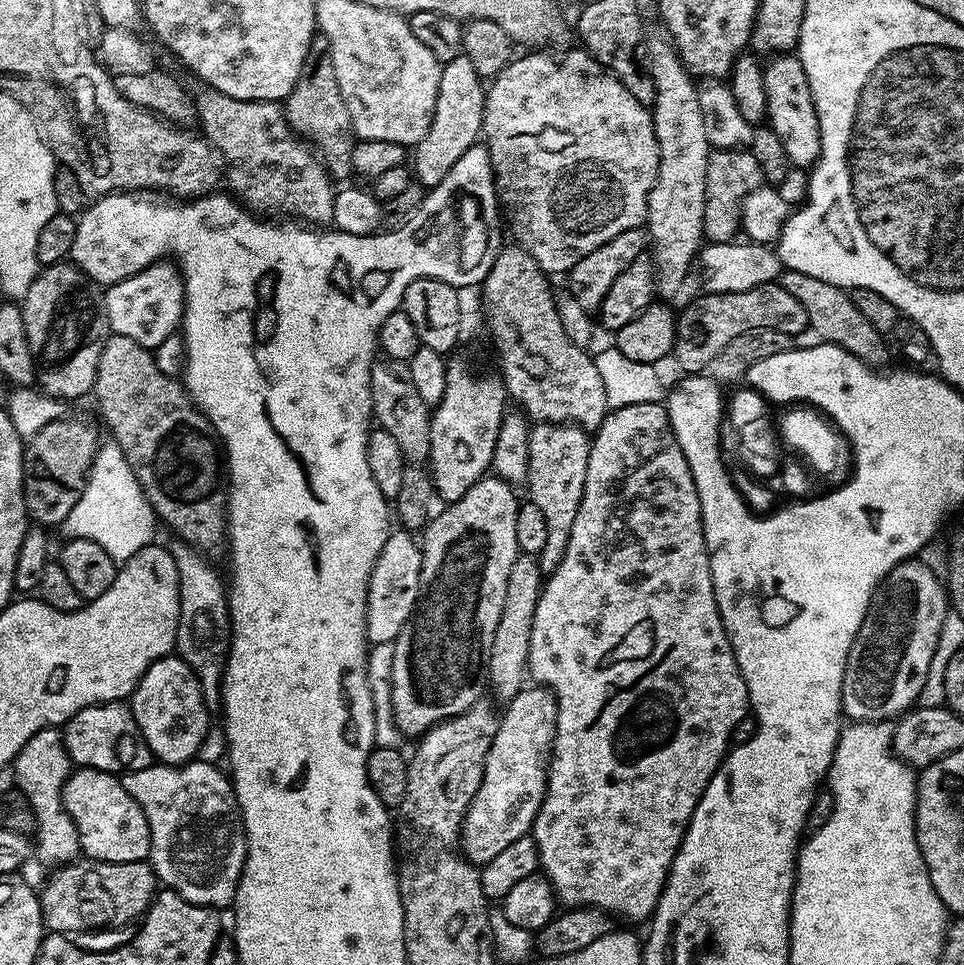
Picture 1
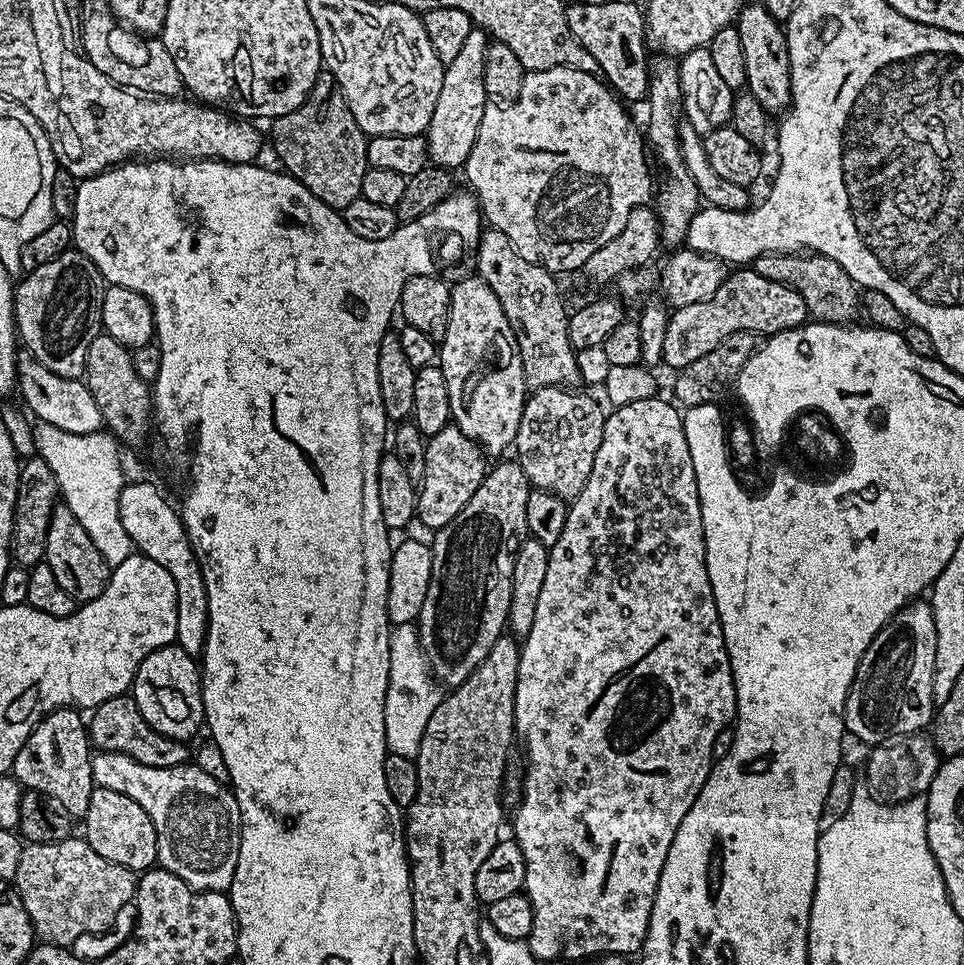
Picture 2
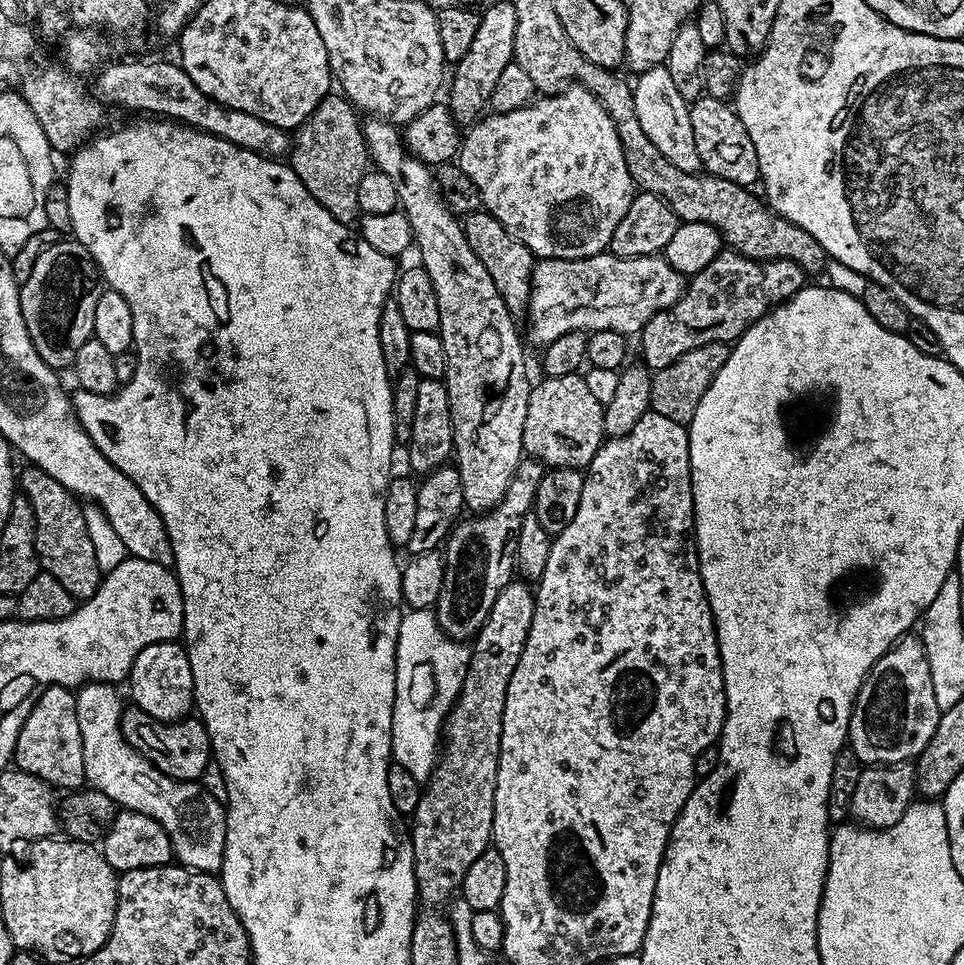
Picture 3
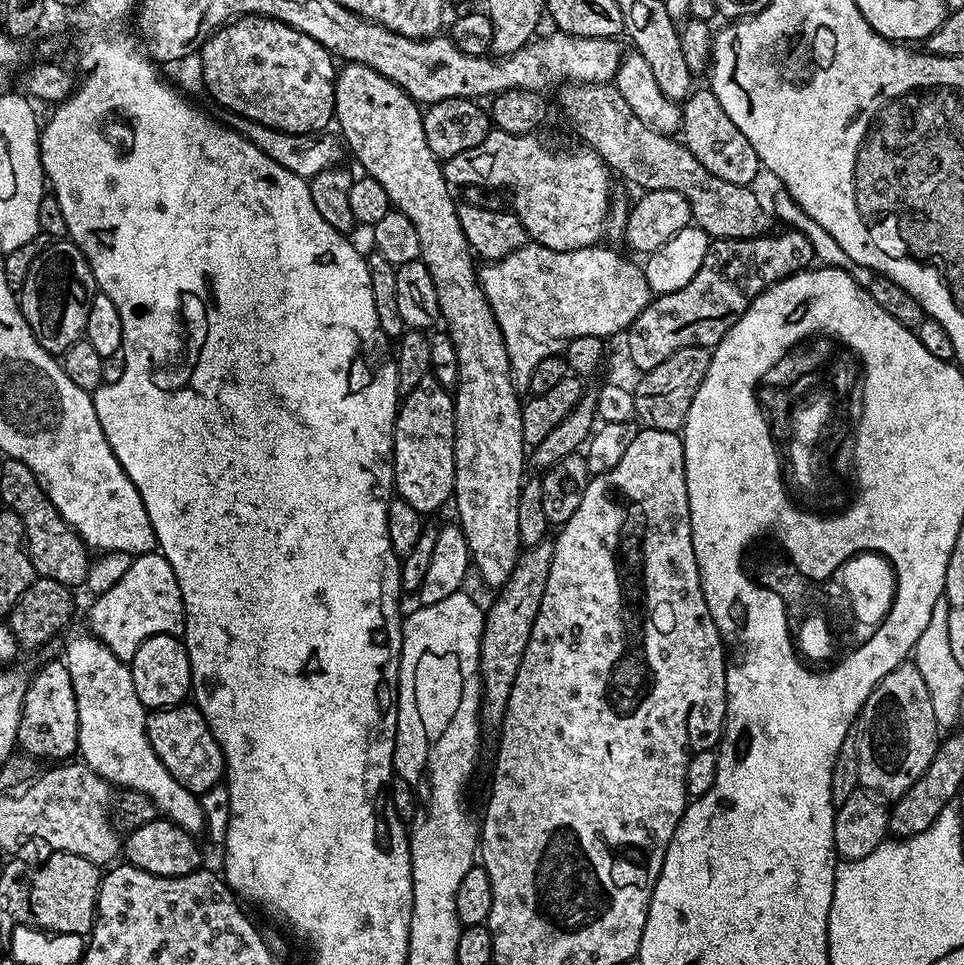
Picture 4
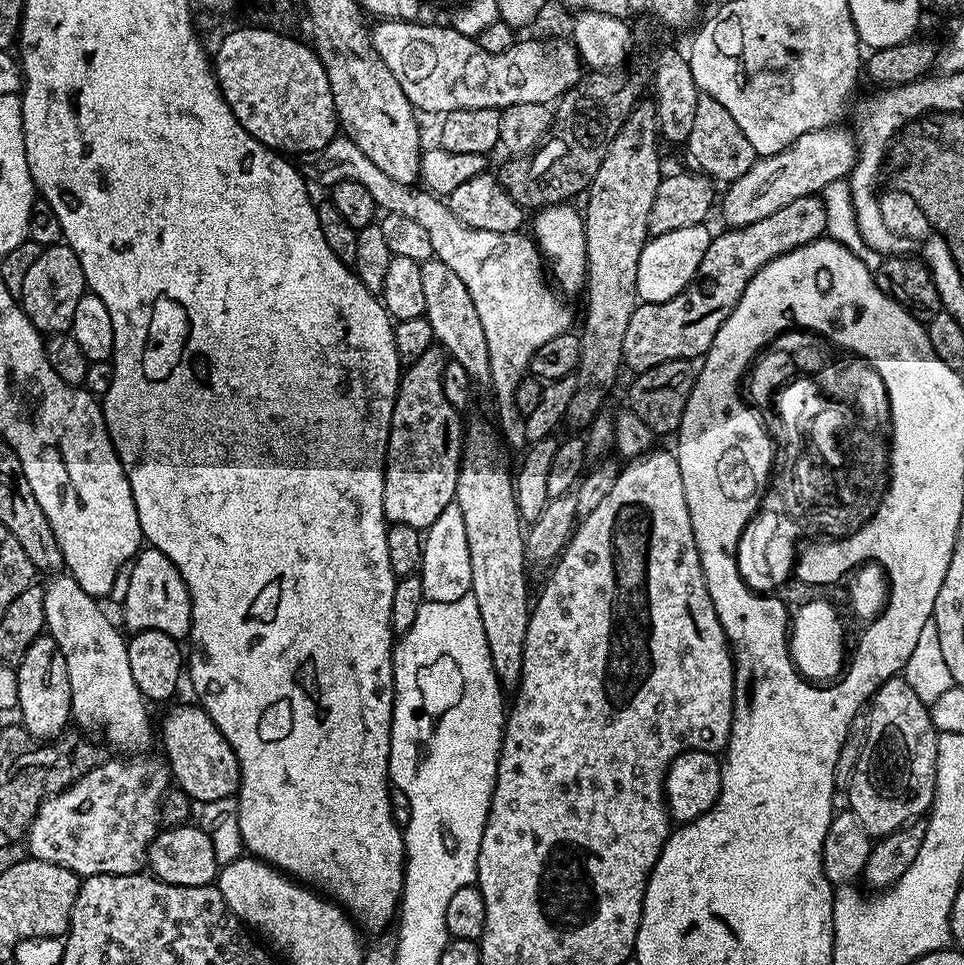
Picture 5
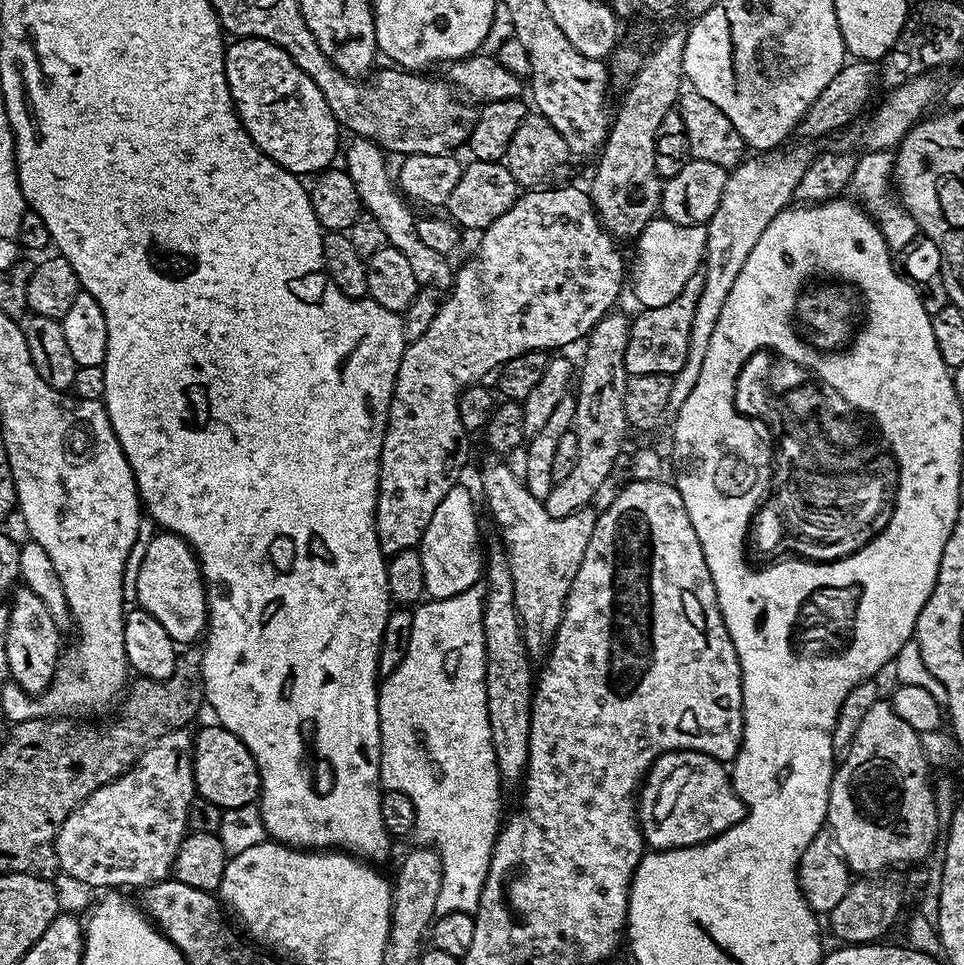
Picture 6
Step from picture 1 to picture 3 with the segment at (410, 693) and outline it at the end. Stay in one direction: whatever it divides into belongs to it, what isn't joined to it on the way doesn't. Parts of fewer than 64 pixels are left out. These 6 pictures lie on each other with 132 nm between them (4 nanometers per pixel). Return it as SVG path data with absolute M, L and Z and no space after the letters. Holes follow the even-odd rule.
M521 459L516 467L516 477L510 482L504 497L487 512L469 515L469 520L461 519L448 533L448 539L442 545L444 577L441 593L434 605L438 626L447 636L475 637L486 622L486 614L490 614L490 606L494 606L494 598L498 598L498 594L502 594L505 586L514 579L514 538L524 517L532 512L534 494L538 494L538 482L542 482L545 471L545 465L539 460Z

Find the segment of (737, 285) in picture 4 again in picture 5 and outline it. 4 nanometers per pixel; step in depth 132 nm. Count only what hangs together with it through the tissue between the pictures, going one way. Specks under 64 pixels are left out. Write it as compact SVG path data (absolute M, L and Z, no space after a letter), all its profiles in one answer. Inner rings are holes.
M819 195L794 198L790 206L782 206L782 210L774 210L767 218L758 218L758 222L750 222L741 228L728 228L724 233L713 235L710 246L706 246L706 254L702 254L702 262L698 262L698 270L694 278L679 294L666 302L657 304L637 303L634 314L630 314L630 326L626 326L626 342L622 342L624 355L623 367L633 368L639 374L671 360L691 360L703 357L709 346L716 340L718 330L726 318L738 306L746 286L750 286L750 278L762 270L774 258L782 254L790 254L790 250L798 250L810 242L821 239L826 233L826 206Z

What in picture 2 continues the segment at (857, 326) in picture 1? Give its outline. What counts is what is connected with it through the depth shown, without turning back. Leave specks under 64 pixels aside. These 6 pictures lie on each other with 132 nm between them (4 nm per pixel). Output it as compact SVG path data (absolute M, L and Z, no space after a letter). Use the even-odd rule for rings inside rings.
M768 252L754 261L754 270L762 274L762 278L770 278L798 290L813 321L822 324L852 324L855 316L861 315L861 289L850 278L850 274L846 274L846 270L834 262L834 258L823 256L821 252Z

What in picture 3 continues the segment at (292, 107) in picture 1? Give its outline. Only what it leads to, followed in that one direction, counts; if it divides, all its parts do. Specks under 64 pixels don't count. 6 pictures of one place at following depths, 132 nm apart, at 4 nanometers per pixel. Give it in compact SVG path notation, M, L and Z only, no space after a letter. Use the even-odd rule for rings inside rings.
M329 94L300 123L290 140L290 167L294 174L298 174L302 186L306 186L306 190L310 190L314 199L330 210L338 222L347 225L361 215L358 182L362 182L362 174L370 168L368 143L364 140L362 120L359 118L357 109L347 96Z

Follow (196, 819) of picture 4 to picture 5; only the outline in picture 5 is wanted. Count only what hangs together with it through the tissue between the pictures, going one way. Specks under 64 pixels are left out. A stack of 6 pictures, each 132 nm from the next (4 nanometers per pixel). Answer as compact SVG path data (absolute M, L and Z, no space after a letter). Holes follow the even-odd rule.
M56 574L51 577L49 584L43 585L44 605L46 618L44 626L47 635L58 642L62 650L62 658L66 658L66 674L70 674L70 694L72 695L72 720L75 721L85 733L92 731L104 735L103 743L109 749L117 748L120 754L144 754L154 744L154 724L148 721L148 708L143 694L134 682L134 674L130 674L130 654L128 653L128 640L125 633L112 625L112 620L100 609L101 601L97 597L86 594L82 586L67 574Z

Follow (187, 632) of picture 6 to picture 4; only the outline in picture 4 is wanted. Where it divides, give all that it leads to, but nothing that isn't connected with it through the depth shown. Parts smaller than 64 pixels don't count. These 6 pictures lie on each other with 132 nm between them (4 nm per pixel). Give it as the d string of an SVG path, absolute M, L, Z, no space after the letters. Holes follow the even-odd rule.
M152 550L147 554L137 555L133 559L130 570L126 570L122 574L122 578L118 578L114 582L114 586L99 593L93 600L96 601L93 602L92 609L88 612L88 624L92 627L89 628L91 635L102 641L122 661L131 662L138 646L142 646L142 642L146 642L158 634L180 636L183 633L184 603L182 594L178 590L178 582L170 562L166 562L166 558L161 556L159 551Z

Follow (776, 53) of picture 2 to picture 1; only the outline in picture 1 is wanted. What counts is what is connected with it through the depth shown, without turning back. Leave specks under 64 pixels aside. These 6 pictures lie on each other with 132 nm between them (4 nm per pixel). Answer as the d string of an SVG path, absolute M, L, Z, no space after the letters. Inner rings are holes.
M776 54L769 60L772 61L763 65L768 95L767 123L774 130L774 134L782 138L782 147L786 149L789 165L796 167L797 164L804 170L811 169L820 159L820 127L818 110L810 94L810 78L806 78L806 70L799 55Z

